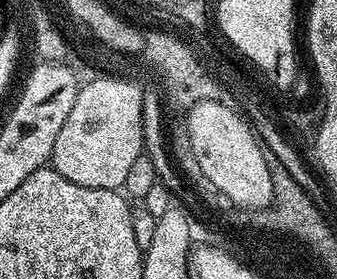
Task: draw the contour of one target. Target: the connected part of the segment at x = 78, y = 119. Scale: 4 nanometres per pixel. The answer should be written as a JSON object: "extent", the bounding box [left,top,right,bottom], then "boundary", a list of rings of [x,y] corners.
{"extent":[50,76,145,190],"boundary":[[[96,76],[93,82],[79,87],[74,106],[66,122],[59,129],[58,138],[54,141],[54,148],[50,159],[53,170],[57,170],[66,180],[74,184],[82,184],[82,188],[106,188],[120,190],[126,180],[134,160],[145,153],[143,136],[143,96],[144,91],[138,85],[127,82],[124,76]]]}

